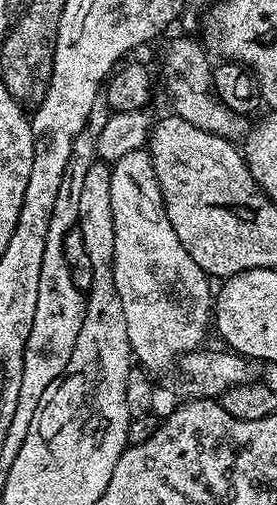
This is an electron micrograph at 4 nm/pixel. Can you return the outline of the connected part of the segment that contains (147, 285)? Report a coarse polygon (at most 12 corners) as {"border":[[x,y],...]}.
{"border":[[146,148],[111,165],[113,283],[152,374],[194,353],[213,285]]}

